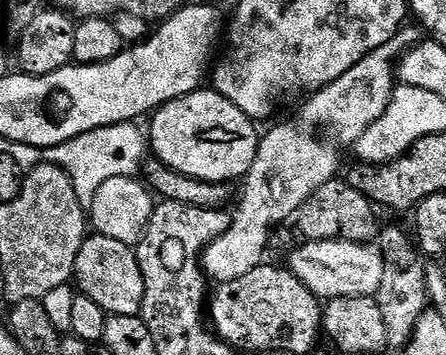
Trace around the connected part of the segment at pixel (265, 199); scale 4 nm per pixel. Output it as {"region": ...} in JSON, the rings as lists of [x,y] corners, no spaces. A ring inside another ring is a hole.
{"region":[[[409,23],[401,27],[381,49],[367,54],[336,81],[318,88],[297,118],[262,134],[257,145],[257,157],[253,157],[253,165],[245,176],[243,196],[239,199],[239,208],[231,215],[229,229],[214,239],[201,256],[202,274],[212,284],[234,281],[263,265],[271,230],[290,215],[291,218],[298,216],[310,195],[340,174],[339,151],[335,142],[350,148],[369,129],[369,125],[385,113],[395,88],[391,62],[423,39],[422,28],[413,25]],[[322,131],[327,135],[320,135]]]}

